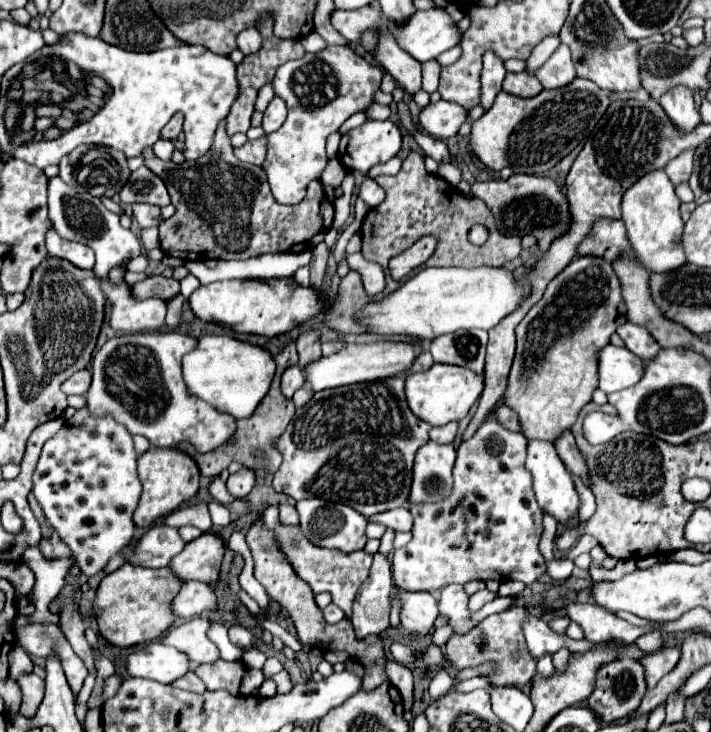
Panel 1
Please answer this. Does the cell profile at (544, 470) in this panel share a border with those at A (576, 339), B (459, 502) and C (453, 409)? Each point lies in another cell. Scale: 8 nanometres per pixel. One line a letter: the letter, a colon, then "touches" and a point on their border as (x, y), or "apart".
A: touches (541, 440)
B: touches (532, 480)
C: apart

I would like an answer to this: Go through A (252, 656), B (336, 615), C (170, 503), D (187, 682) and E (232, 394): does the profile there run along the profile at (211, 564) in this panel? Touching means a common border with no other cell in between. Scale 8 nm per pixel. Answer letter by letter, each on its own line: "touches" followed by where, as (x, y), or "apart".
A: apart
B: apart
C: apart
D: apart
E: apart

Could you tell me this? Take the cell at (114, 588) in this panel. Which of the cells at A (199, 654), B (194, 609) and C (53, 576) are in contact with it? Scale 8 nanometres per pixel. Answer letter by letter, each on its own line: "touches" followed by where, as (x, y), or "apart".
A: touches (169, 629)
B: touches (173, 602)
C: apart

